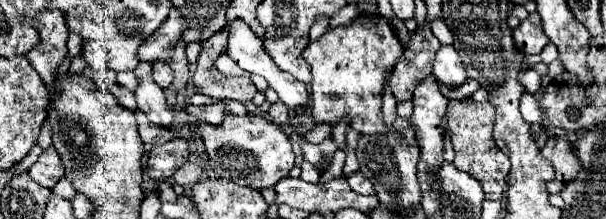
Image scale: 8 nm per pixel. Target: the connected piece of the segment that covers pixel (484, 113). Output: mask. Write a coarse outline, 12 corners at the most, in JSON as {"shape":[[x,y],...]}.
{"shape":[[450,100],[454,166],[502,200],[510,160],[492,140],[492,104]]}

